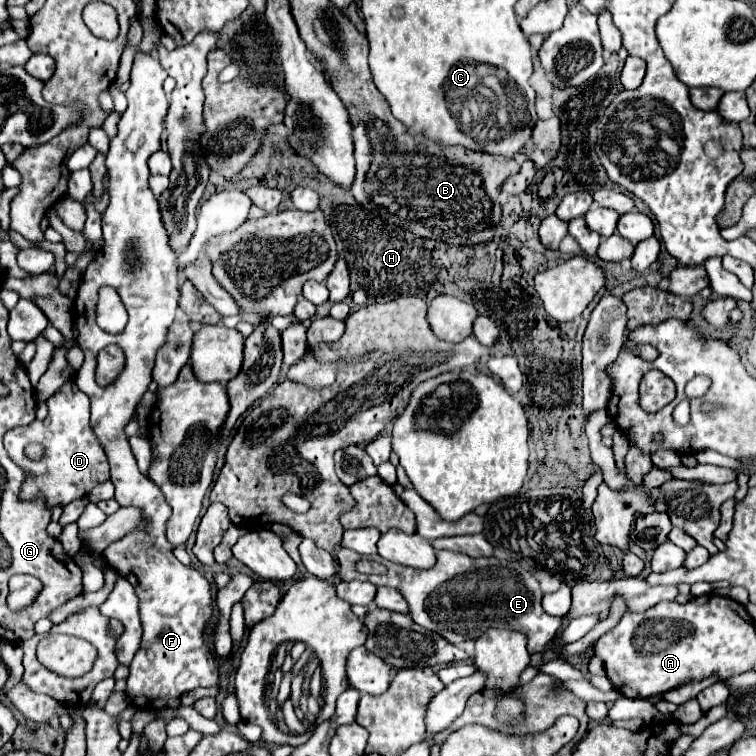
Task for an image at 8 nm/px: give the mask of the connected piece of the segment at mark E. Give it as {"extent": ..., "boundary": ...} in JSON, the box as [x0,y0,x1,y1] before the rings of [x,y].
{"extent":[336,547,562,653],"boundary":[[[340,547],[336,551],[340,569],[336,581],[370,581],[374,585],[386,585],[398,589],[410,605],[410,617],[430,629],[440,633],[450,643],[458,645],[466,639],[480,637],[486,629],[510,629],[520,631],[528,637],[528,651],[542,653],[548,643],[562,629],[562,617],[552,617],[542,609],[542,589],[536,577],[526,571],[518,561],[504,561],[496,557],[478,557],[472,559],[454,551],[436,551],[436,565],[428,571],[404,567],[390,563],[380,555],[374,555],[372,561],[378,561],[388,567],[386,575],[362,575],[356,571],[354,563],[362,559],[360,553]]]}

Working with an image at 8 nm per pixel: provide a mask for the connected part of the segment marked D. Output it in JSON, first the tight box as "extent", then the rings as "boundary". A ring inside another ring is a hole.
{"extent":[4,381,110,509],"boundary":[[[68,381],[52,397],[48,397],[46,405],[48,417],[40,423],[8,431],[4,435],[4,447],[22,469],[28,469],[28,481],[24,483],[22,497],[34,497],[42,493],[48,501],[48,507],[52,509],[54,505],[68,505],[74,499],[86,497],[98,483],[108,481],[110,473],[108,459],[104,457],[96,441],[96,435],[88,425],[90,419],[88,395],[82,393],[74,381]],[[30,443],[40,443],[44,447],[42,459],[34,461],[24,455],[24,449]]]}

